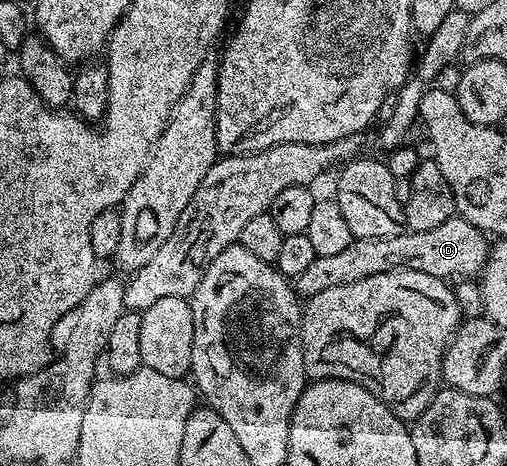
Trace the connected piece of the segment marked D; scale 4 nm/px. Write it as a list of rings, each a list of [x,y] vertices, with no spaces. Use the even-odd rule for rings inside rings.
[[[456,215],[445,219],[445,223],[432,227],[430,231],[404,231],[381,239],[356,237],[349,243],[349,247],[334,255],[315,256],[311,266],[294,278],[293,288],[300,298],[306,299],[321,291],[329,291],[329,287],[357,283],[361,279],[369,279],[369,275],[381,275],[394,269],[425,271],[425,275],[444,279],[475,279],[483,272],[488,252],[489,241],[483,230]]]

